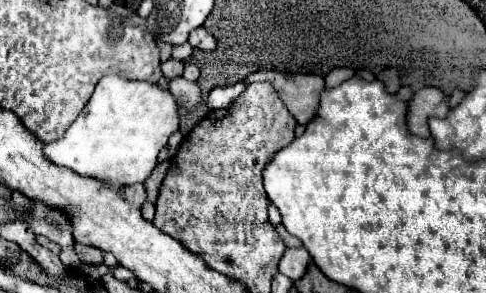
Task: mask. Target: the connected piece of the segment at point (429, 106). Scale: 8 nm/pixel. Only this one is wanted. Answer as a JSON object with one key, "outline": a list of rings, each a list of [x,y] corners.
{"outline":[[[424,87],[408,101],[406,127],[418,137],[430,137],[428,117],[446,117],[448,111],[450,107],[446,105],[446,95],[436,87]]]}

